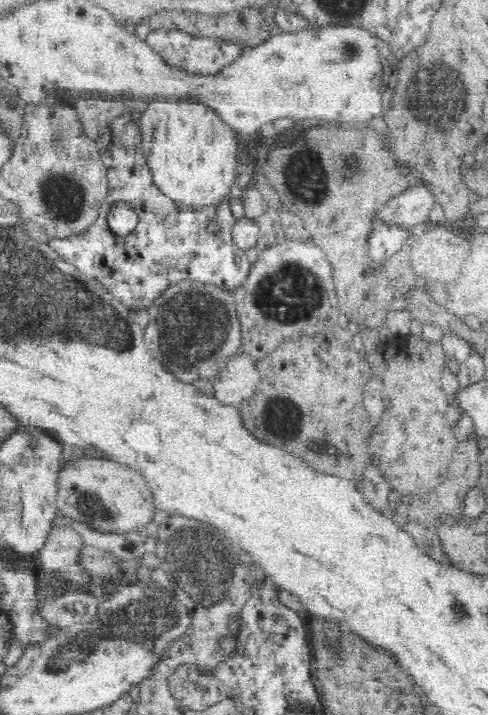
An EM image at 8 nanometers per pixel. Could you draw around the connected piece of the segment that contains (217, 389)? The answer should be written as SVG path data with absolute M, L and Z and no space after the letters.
M238 351L218 376L211 378L214 396L225 405L238 406L252 396L259 377L255 359L248 353Z

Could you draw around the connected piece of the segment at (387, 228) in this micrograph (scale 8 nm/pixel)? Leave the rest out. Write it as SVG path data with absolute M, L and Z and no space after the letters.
M374 218L372 232L369 232L370 262L384 262L384 258L391 258L409 243L409 236L406 229L396 225L387 225L380 218Z

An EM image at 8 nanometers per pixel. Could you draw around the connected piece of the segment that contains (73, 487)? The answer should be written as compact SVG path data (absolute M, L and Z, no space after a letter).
M74 460L59 471L57 510L100 532L124 534L143 531L155 516L151 488L144 476L112 460Z

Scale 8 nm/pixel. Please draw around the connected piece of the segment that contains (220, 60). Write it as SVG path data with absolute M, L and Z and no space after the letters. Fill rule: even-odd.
M152 30L152 32L148 32L146 42L162 58L166 66L184 70L188 73L216 76L226 67L226 64L231 64L234 60L234 56L230 56L214 36L198 36L196 38L196 36L189 35L182 30L174 30L174 32L170 32L170 30ZM172 34L180 34L180 36L172 36Z

